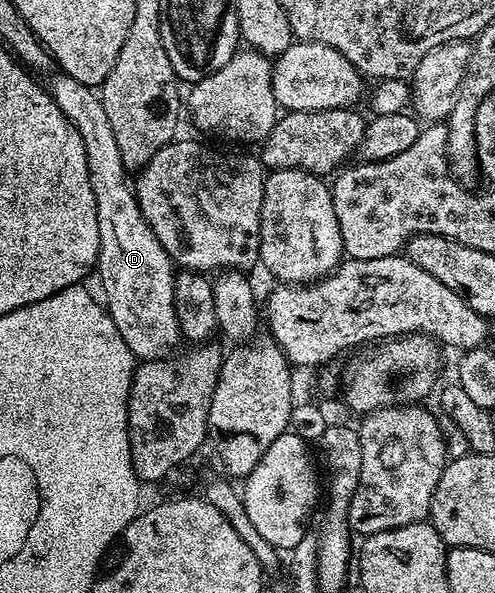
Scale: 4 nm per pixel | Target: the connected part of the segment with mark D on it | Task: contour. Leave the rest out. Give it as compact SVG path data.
M63 72L53 73L49 80L47 91L61 112L76 126L85 144L89 182L96 198L97 225L100 229L96 270L106 296L105 300L103 294L107 312L137 359L163 357L169 353L170 346L182 338L175 312L175 265L139 210L133 187L129 179L126 180L128 169L123 166L116 136L97 91Z

